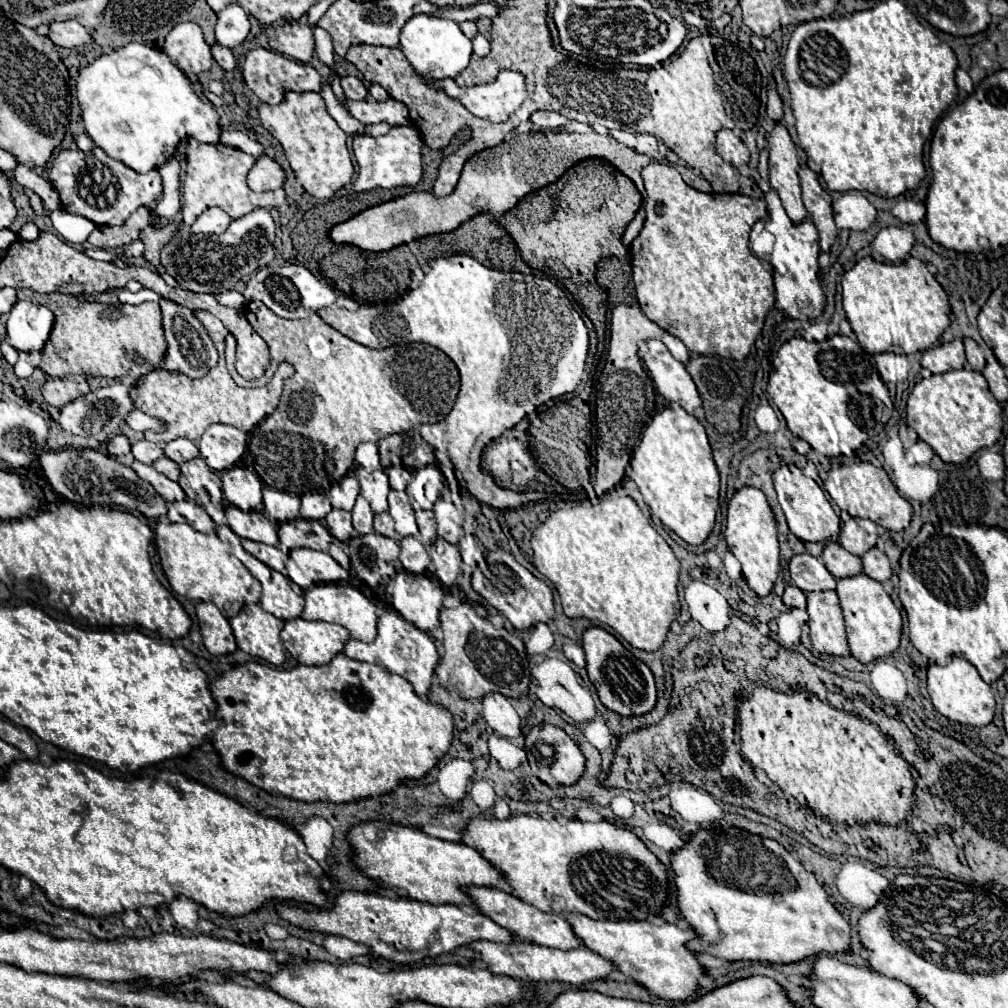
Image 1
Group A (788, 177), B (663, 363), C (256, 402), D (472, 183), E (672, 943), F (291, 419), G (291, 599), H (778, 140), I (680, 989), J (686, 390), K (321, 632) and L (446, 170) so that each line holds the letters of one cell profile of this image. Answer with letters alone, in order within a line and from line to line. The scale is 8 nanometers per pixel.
A H
B J
C
D
E I
F
G
K
L

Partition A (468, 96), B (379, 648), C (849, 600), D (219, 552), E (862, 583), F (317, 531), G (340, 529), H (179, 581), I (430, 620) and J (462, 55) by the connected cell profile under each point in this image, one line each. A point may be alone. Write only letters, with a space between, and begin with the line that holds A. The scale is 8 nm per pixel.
A
B
C E
D H
F
G
I
J

